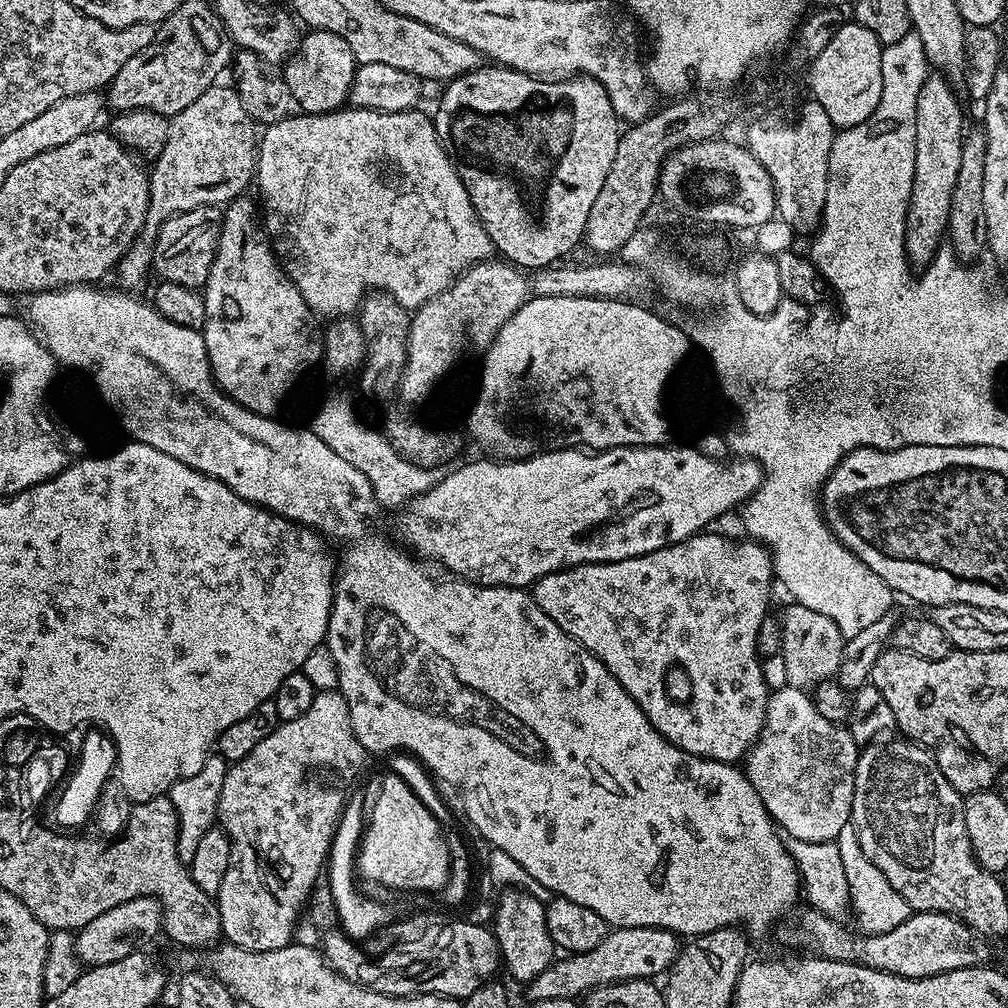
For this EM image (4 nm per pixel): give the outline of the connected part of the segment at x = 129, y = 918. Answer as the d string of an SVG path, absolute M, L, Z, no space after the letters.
M143 896L130 902L122 902L122 906L114 906L114 910L106 910L94 918L94 922L86 922L84 928L79 929L74 936L74 951L79 958L81 965L88 968L106 966L110 962L118 962L118 958L126 958L126 954L134 954L141 951L152 939L162 932L164 923L164 911L160 909L160 903L153 896Z

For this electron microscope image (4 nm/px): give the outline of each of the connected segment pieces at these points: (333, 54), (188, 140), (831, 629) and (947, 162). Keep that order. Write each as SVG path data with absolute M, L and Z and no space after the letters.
M308 30L299 37L298 47L282 68L282 79L290 88L301 113L321 116L343 109L352 95L352 83L358 67L354 50L338 34Z
M215 84L208 88L197 101L169 119L166 146L162 146L162 154L158 154L158 158L150 168L148 177L150 202L144 229L140 232L140 239L129 246L118 265L119 287L129 293L139 293L141 291L139 288L148 280L148 272L150 276L153 271L152 245L156 242L156 235L159 234L161 226L170 217L186 210L226 206L231 200L243 197L244 187L248 183L250 185L253 183L258 155L258 130L255 122L244 110L238 91L229 85L228 87L222 85Z
M795 602L778 616L782 630L782 646L779 659L784 660L784 672L793 676L795 687L805 690L815 689L823 680L833 679L842 662L846 637L840 633L838 626L826 614L818 614L818 610L810 610Z
M929 74L918 90L918 106L914 114L914 182L908 199L908 217L904 235L904 252L909 265L928 264L945 239L950 218L950 198L954 194L954 178L962 167L962 146L966 135L964 112L960 109L957 89L939 74Z

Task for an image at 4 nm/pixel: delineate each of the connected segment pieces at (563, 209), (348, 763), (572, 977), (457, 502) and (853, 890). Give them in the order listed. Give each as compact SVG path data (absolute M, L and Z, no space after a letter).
M503 66L478 67L474 71L458 77L457 80L447 81L445 88L448 89L441 94L440 105L437 106L436 112L434 111L436 133L442 142L442 146L456 163L458 174L472 199L476 218L486 230L486 234L490 234L493 249L503 259L515 264L521 270L547 268L563 261L567 257L564 255L576 243L579 242L580 244L585 239L584 231L587 230L587 218L590 215L590 208L594 205L594 200L598 197L598 192L602 189L606 174L610 172L615 155L618 152L622 121L616 115L606 90L592 76L577 74L567 80L549 80L539 76L528 76L525 72Z
M333 690L331 692L317 692L310 708L304 714L292 721L277 724L275 730L266 734L266 738L262 738L262 742L258 742L258 746L254 746L254 750L250 750L250 754L246 754L246 758L235 761L229 767L226 782L222 782L222 790L220 791L218 820L230 838L232 853L230 854L230 866L222 878L222 886L214 897L216 905L220 907L222 936L227 943L237 944L251 952L278 950L293 943L298 917L301 915L301 913L299 914L300 907L307 902L308 895L311 894L312 887L316 884L316 879L319 876L321 879L322 873L325 871L328 852L331 850L331 842L335 836L336 824L340 820L345 801L350 795L348 783L359 774L364 759L366 759L364 747L362 742L358 742L358 738L354 734L354 726L350 722L350 706L346 706L346 698L339 690Z
M612 928L594 950L565 955L565 960L553 959L552 964L527 985L529 1001L576 1000L605 984L616 984L623 980L651 981L658 978L656 976L663 977L676 960L681 947L681 937L665 928Z
M560 446L555 450L548 450L552 452L541 451L539 454L533 454L528 457L527 460L510 460L507 462L501 462L496 458L483 458L484 460L476 460L473 464L464 464L461 468L456 468L448 477L437 479L436 485L430 490L426 490L422 495L415 496L413 500L409 500L406 507L399 513L400 516L400 536L405 540L403 543L407 545L409 549L417 557L423 558L425 561L437 560L444 568L449 568L451 575L453 577L470 580L474 584L485 584L486 586L506 586L507 588L523 588L527 589L529 586L536 583L537 580L541 580L546 574L551 572L560 572L564 568L573 568L579 564L609 564L610 562L618 562L619 560L625 560L626 558L634 558L635 556L641 556L642 554L650 554L654 550L659 548L664 548L668 543L677 544L682 542L686 538L697 535L701 530L707 529L712 526L719 516L724 516L728 511L733 508L733 510L739 509L745 502L753 496L756 491L759 490L760 485L764 482L764 469L756 463L755 460L749 460L747 458L736 458L731 462L725 462L723 459L712 459L710 457L704 457L698 452L693 446L687 446L687 448L672 448L673 446L657 446L654 448L607 448L605 452L597 452L595 450L581 450L576 446Z
M849 821L836 836L835 842L844 868L844 876L849 888L850 910L858 920L857 927L865 935L874 933L888 933L911 916L912 909L904 898L886 880L886 876L878 870L874 862L870 861L862 850L858 841L857 828Z

